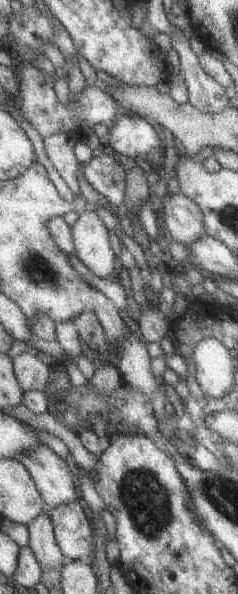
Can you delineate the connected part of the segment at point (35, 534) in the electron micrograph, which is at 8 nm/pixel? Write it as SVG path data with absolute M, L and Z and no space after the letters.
M44 511L27 524L29 530L29 548L33 550L42 570L62 570L67 559L57 547L53 522L49 511Z

